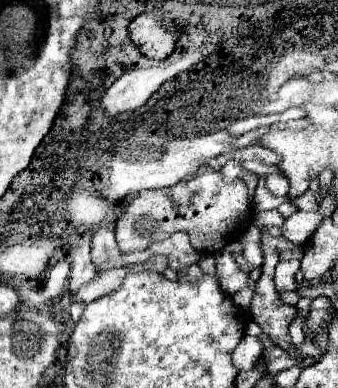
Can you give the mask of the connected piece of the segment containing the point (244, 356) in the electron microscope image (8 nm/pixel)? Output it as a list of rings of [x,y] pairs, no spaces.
[[[246,335],[238,347],[234,349],[234,361],[236,361],[236,367],[240,369],[252,369],[256,365],[256,361],[262,357],[262,345],[258,341],[258,337],[250,337]]]

